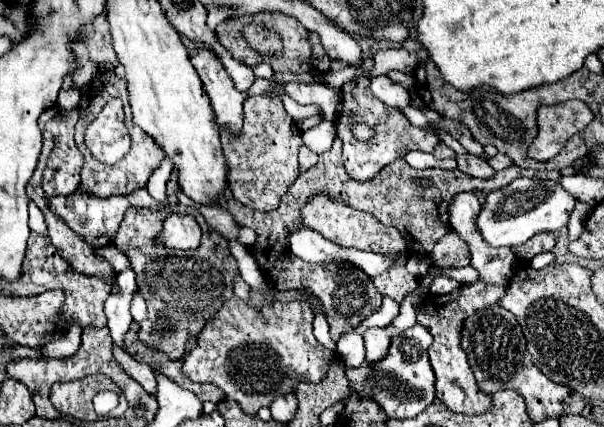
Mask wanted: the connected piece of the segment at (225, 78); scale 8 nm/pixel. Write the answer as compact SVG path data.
M196 44L190 52L190 60L198 70L204 88L212 100L218 126L230 126L232 132L238 132L244 120L242 102L248 96L242 96L242 92L234 88L230 74L226 72L226 68L222 68L222 62L218 60L218 56L214 56L214 52L210 52L210 48L198 48Z

